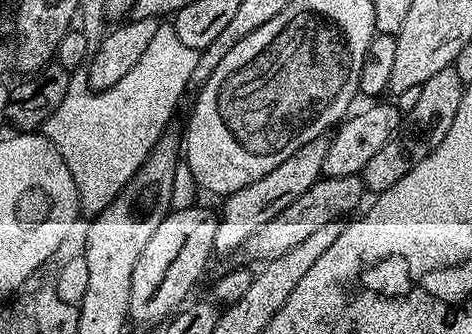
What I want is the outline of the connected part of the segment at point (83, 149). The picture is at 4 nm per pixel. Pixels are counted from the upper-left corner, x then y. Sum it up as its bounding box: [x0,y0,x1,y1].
[44,27,199,215]

